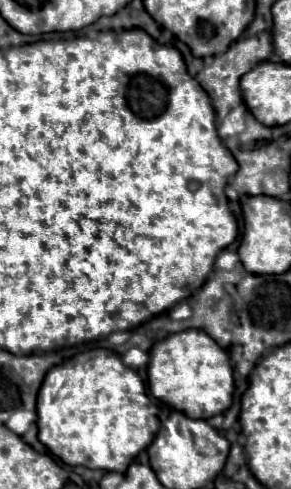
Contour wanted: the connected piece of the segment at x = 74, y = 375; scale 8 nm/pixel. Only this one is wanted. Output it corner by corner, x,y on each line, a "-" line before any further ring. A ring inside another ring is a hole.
91,349
55,365
47,371
37,395
36,413
39,441
65,465
83,465
103,471
125,471
133,459
151,445
160,420
151,399
146,394
145,384
131,368
121,363
121,357
109,349

